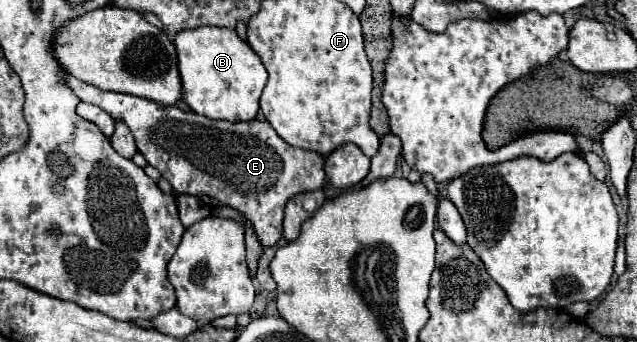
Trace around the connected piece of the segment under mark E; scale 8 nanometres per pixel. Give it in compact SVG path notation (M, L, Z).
M69 75L63 77L63 81L81 101L93 103L113 119L129 125L137 149L147 163L157 167L157 171L171 183L175 195L211 197L219 205L239 211L251 223L263 249L277 245L281 239L285 203L297 193L323 189L327 183L323 169L325 159L317 151L285 143L269 121L215 121L205 115L183 111L175 105L163 107L149 99L99 91Z

